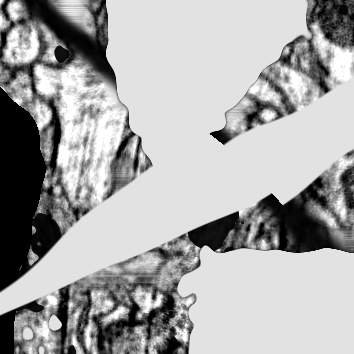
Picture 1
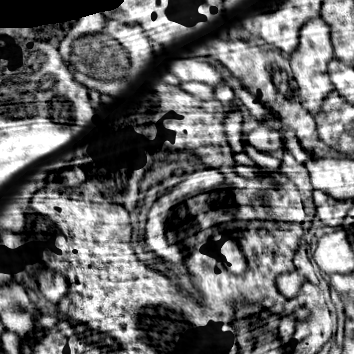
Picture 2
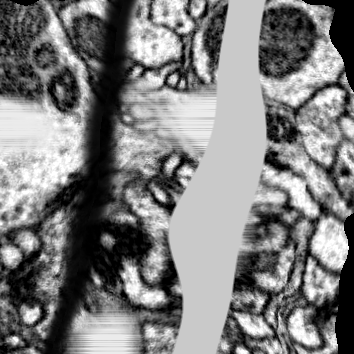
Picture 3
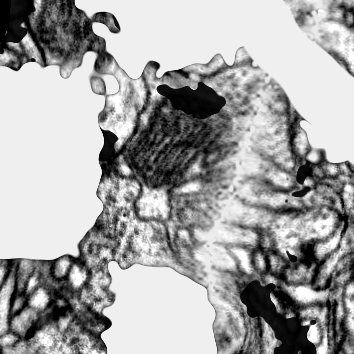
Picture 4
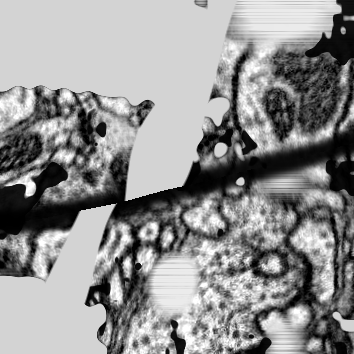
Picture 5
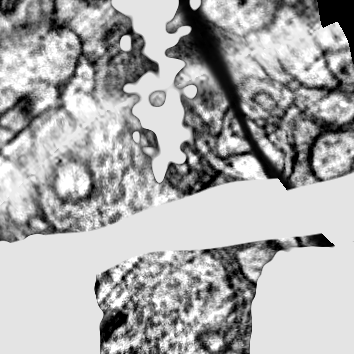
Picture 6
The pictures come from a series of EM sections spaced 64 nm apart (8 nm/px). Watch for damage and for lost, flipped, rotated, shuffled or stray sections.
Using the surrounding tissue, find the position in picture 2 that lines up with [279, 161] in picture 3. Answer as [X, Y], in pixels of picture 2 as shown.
[278, 109]

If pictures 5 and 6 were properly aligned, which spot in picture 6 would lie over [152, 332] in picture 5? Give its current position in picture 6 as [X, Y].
[187, 273]

